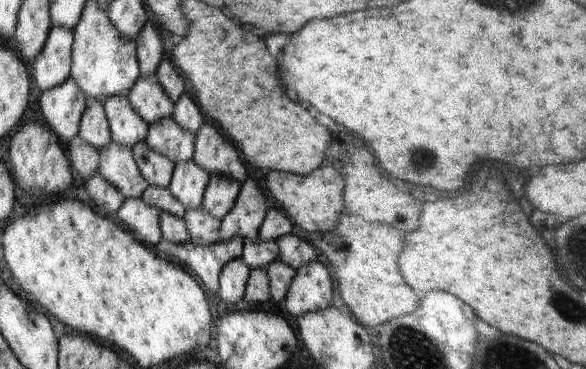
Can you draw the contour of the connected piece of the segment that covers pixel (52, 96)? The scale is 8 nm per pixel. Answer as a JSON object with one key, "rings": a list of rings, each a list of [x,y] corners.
{"rings":[[[74,77],[54,85],[41,94],[43,122],[65,142],[79,134],[79,124],[87,96]]]}

